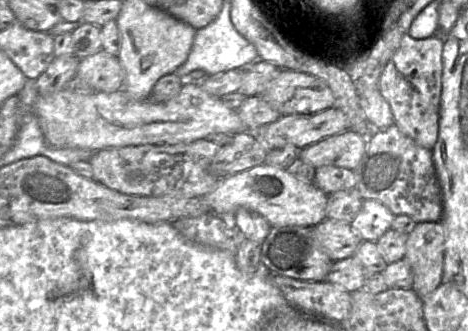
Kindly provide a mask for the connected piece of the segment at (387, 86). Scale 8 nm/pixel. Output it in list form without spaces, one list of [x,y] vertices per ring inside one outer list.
[[[439,28],[436,35],[421,40],[414,39],[409,34],[406,34],[401,40],[399,49],[384,68],[379,80],[379,92],[390,105],[394,124],[403,134],[429,150],[433,149],[439,131],[444,40],[445,35],[439,32]]]

